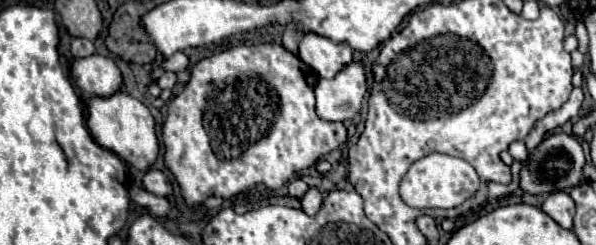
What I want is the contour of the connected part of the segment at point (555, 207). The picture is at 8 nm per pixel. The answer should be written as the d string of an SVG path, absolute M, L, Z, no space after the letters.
M555 191L549 193L547 199L543 201L541 209L551 215L563 229L573 229L573 215L575 215L575 203L569 193L565 191Z

